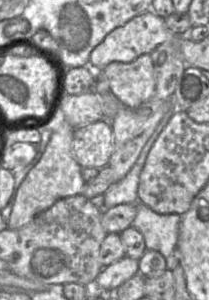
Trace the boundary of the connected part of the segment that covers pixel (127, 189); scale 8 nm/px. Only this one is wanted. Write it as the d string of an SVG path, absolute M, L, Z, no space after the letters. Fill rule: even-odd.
M153 133L149 140L146 142L142 148L139 157L137 158L135 164L127 173L127 175L113 183L103 194L93 199L90 199L97 207L100 209L109 209L113 206L119 204L134 204L138 201L138 183L141 170L145 164L147 155L153 146L154 142L158 138L159 133Z

